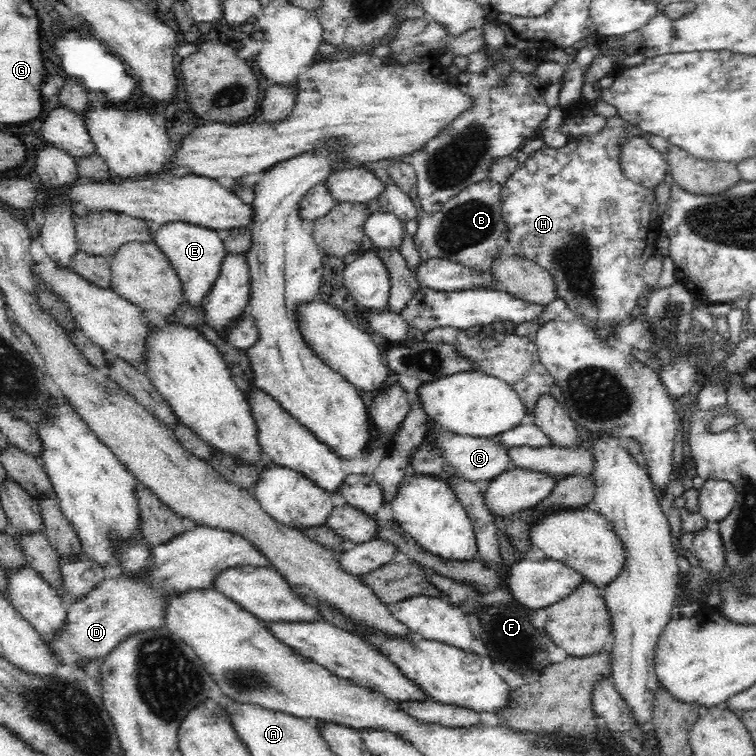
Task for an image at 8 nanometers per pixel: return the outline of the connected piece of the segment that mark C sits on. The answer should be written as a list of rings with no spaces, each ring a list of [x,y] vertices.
[[[442,427],[436,428],[436,432],[434,432],[434,434],[432,434],[432,438],[430,438],[430,444],[427,444],[427,442],[425,442],[425,436],[424,436],[424,442],[422,442],[422,446],[420,446],[420,448],[418,448],[418,452],[416,452],[416,454],[414,454],[414,456],[412,456],[412,458],[410,458],[410,463],[412,463],[413,468],[414,468],[414,474],[430,474],[431,476],[434,477],[440,477],[440,479],[448,482],[449,484],[449,480],[454,477],[455,473],[460,474],[463,477],[466,477],[466,479],[468,480],[472,480],[472,481],[477,481],[477,480],[492,480],[492,478],[496,478],[498,476],[500,476],[500,474],[503,474],[504,472],[507,472],[508,470],[513,470],[515,468],[514,465],[514,461],[512,461],[512,459],[510,459],[510,453],[508,453],[509,448],[502,445],[502,443],[500,443],[500,435],[496,435],[495,437],[490,437],[490,438],[482,438],[482,437],[473,437],[473,436],[464,436],[464,435],[460,435],[460,434],[454,434],[450,431],[446,431],[445,429],[443,429]]]

